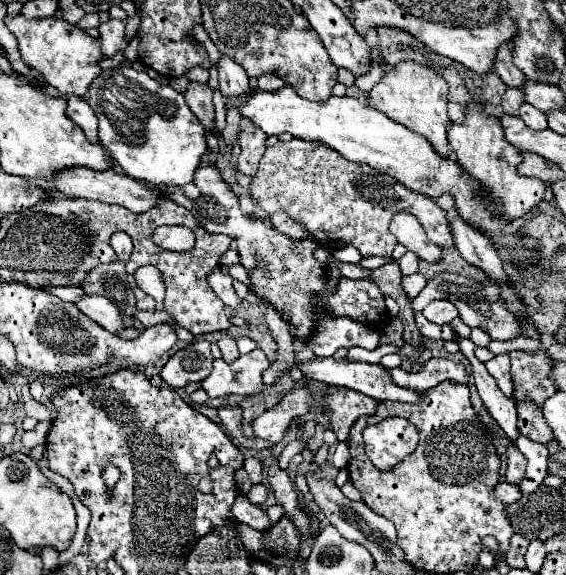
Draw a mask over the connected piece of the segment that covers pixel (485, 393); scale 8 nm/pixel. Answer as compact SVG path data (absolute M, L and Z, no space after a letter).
M450 324L441 326L441 338L443 340L455 340L459 344L461 354L465 354L467 360L471 362L471 376L473 376L473 382L475 382L475 386L479 390L479 396L481 396L485 408L497 420L497 424L503 428L503 432L507 436L511 436L511 440L515 440L519 436L515 402L501 394L501 390L495 384L495 378L487 372L485 364L475 358L475 352L473 352L475 344L469 338L457 336L457 332L451 328Z

